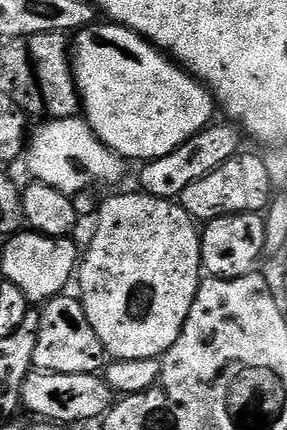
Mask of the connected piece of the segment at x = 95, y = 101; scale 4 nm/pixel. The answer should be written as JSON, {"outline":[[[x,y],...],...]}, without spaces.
{"outline":[[[94,22],[82,28],[72,37],[71,55],[83,118],[126,161],[163,158],[214,119],[213,93],[161,49],[121,24]]]}

